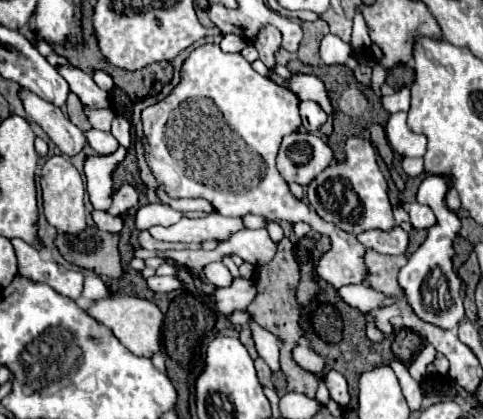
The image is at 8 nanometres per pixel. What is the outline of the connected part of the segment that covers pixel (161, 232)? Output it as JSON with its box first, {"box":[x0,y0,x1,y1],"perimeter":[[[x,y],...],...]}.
{"box":[150,213,244,243],"perimeter":[[[210,213],[204,219],[188,219],[182,217],[174,225],[154,225],[150,227],[150,235],[158,241],[170,241],[170,243],[202,243],[206,239],[226,241],[232,233],[240,231],[244,225],[240,219],[222,217],[218,213]]]}

